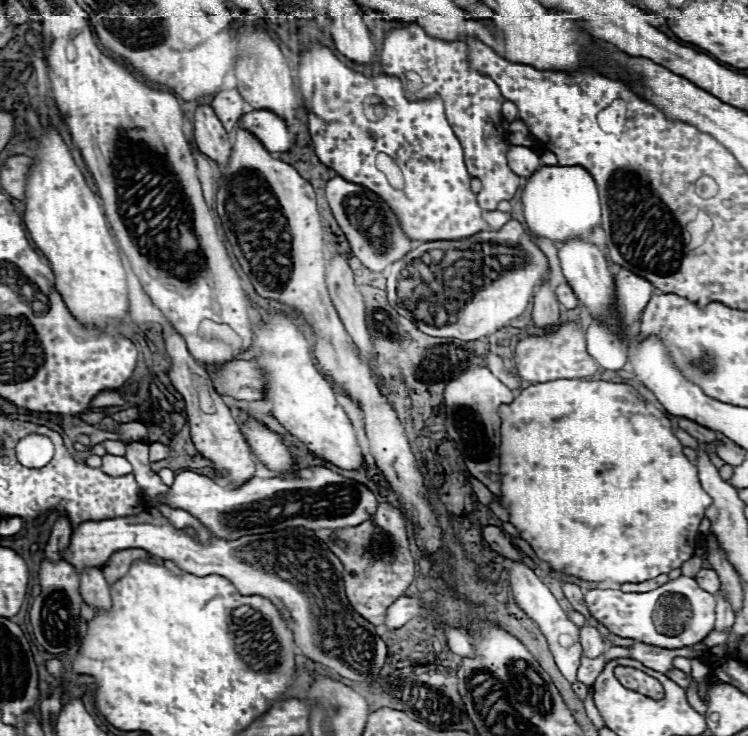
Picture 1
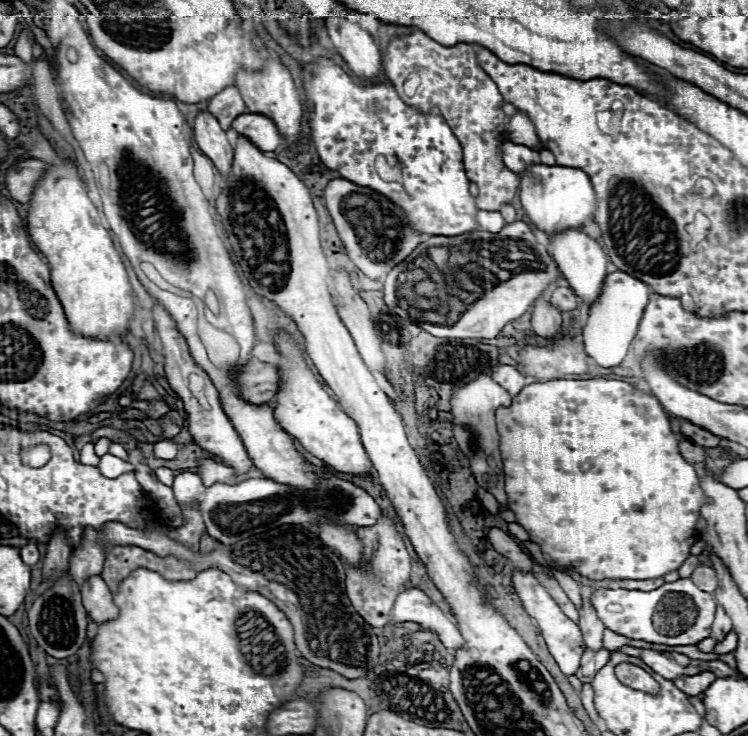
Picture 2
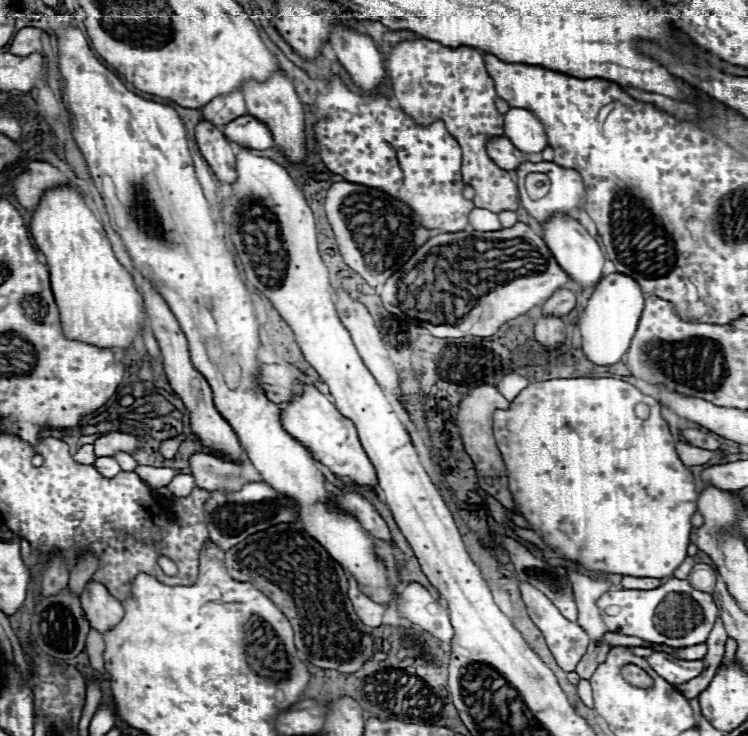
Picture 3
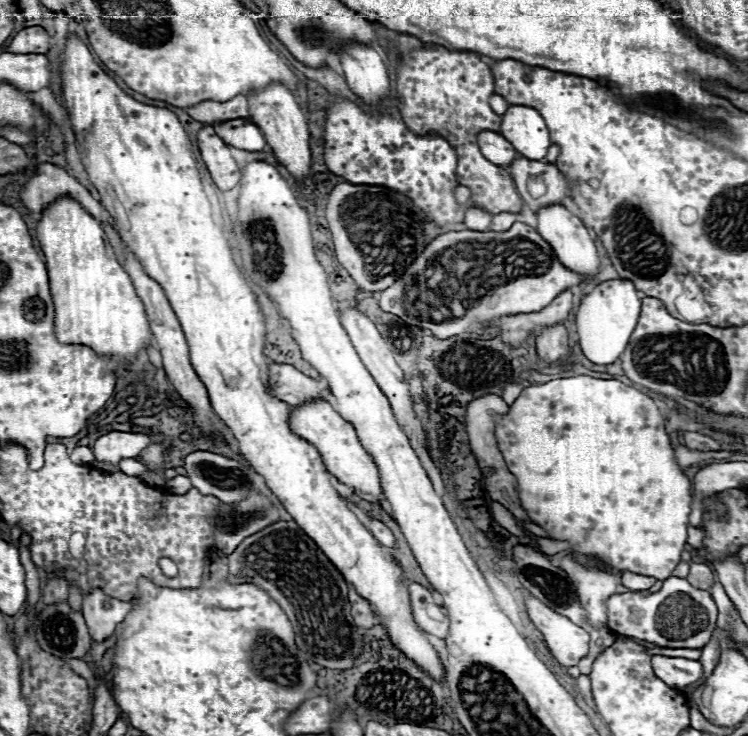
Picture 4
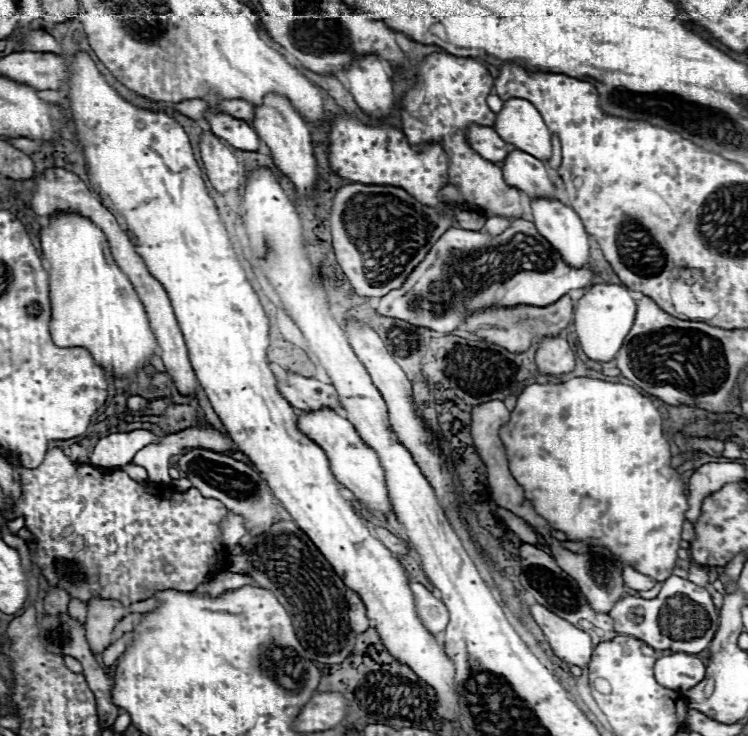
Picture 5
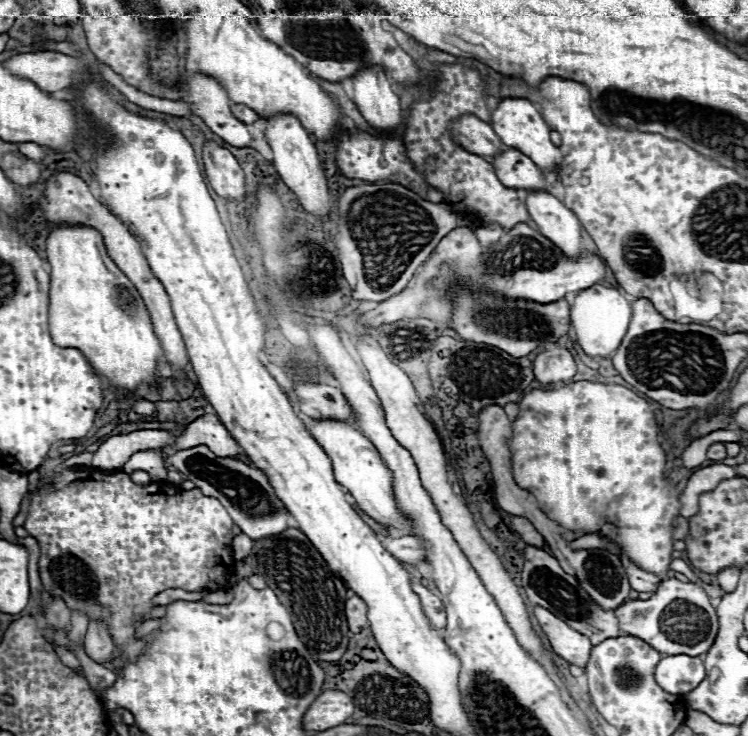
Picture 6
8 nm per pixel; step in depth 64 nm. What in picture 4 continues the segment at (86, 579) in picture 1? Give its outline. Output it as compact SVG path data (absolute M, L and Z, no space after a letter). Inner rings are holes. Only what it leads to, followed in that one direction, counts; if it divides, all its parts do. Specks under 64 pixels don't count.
M100 588L88 592L82 602L82 614L90 628L90 636L98 642L106 640L124 620L130 608L132 608L130 602L120 602L116 598L110 598Z

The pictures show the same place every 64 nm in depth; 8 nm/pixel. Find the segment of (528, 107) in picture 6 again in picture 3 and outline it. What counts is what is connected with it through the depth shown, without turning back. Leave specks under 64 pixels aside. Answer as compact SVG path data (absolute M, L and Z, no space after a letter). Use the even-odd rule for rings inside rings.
M510 108L504 114L504 136L526 154L538 154L548 146L542 124L526 108Z

